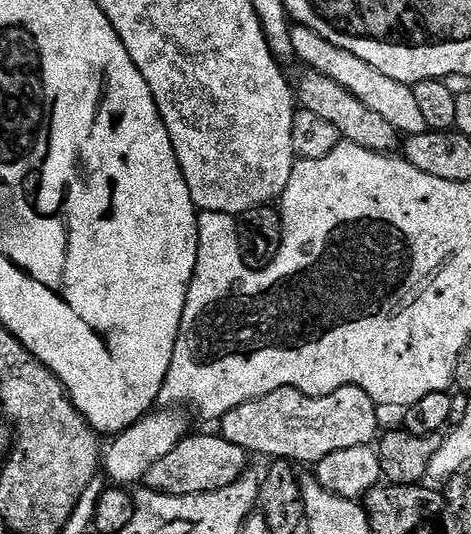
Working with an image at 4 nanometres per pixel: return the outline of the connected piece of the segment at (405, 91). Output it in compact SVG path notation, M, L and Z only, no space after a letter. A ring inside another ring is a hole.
M296 24L291 29L293 55L297 59L300 57L307 69L322 72L330 80L334 80L334 84L338 84L346 92L362 100L366 108L371 108L374 112L378 112L378 116L383 116L401 135L423 134L428 129L426 118L418 109L418 100L414 100L414 92L409 83L390 80L390 76L366 64L366 60L358 60L358 56L322 40L322 36L318 36L310 28Z

